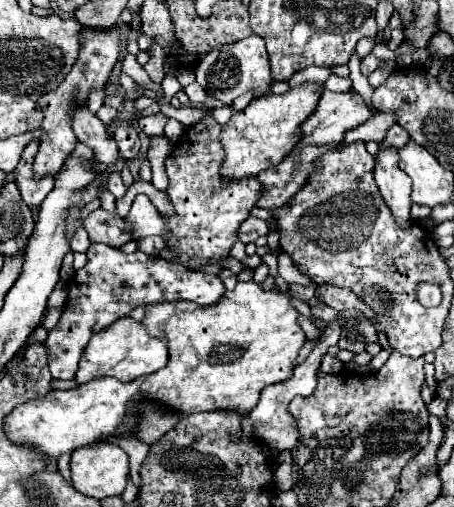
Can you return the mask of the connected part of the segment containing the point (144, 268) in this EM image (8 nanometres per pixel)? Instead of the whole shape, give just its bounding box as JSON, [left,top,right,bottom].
[46,243,226,379]

